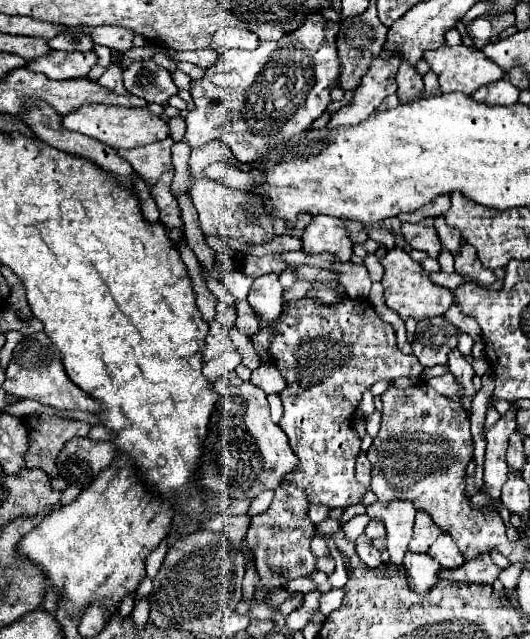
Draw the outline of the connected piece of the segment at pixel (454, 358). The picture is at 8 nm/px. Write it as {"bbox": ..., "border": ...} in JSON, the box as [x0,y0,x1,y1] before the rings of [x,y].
{"bbox":[448,349,474,411],"border":[[[454,349],[454,353],[450,353],[448,357],[448,365],[450,365],[450,373],[456,377],[456,381],[462,385],[464,393],[462,393],[462,403],[466,405],[466,409],[470,411],[470,399],[474,397],[474,387],[472,387],[472,377],[474,377],[474,369],[472,365],[466,361],[466,357]]]}

